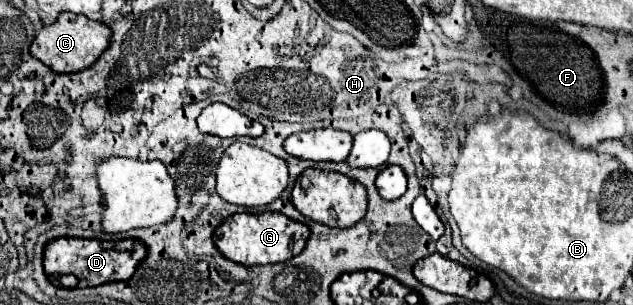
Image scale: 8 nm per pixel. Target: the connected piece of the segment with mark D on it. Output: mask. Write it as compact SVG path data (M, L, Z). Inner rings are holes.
M61 237L51 241L45 247L45 275L51 279L57 279L63 273L73 273L79 277L79 287L95 287L103 283L111 283L111 279L129 281L133 277L135 269L143 259L147 257L147 247L143 241L125 239L125 241L97 241L97 239L75 239L75 237Z

